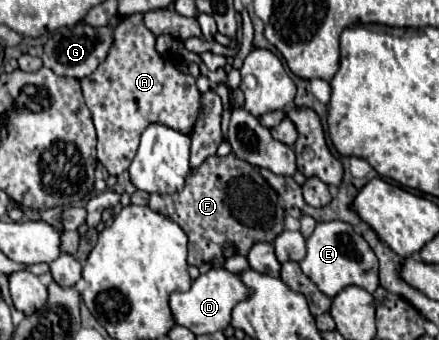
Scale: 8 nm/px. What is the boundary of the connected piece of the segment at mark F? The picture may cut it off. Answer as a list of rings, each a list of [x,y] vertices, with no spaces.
[[[233,152],[225,158],[209,156],[193,174],[187,176],[185,188],[175,194],[151,194],[149,208],[161,212],[175,220],[185,234],[189,236],[189,264],[201,266],[203,262],[223,264],[223,244],[231,240],[237,248],[237,254],[247,256],[249,248],[255,242],[273,242],[283,232],[283,206],[277,192],[263,180],[259,170],[245,160],[239,160]]]

